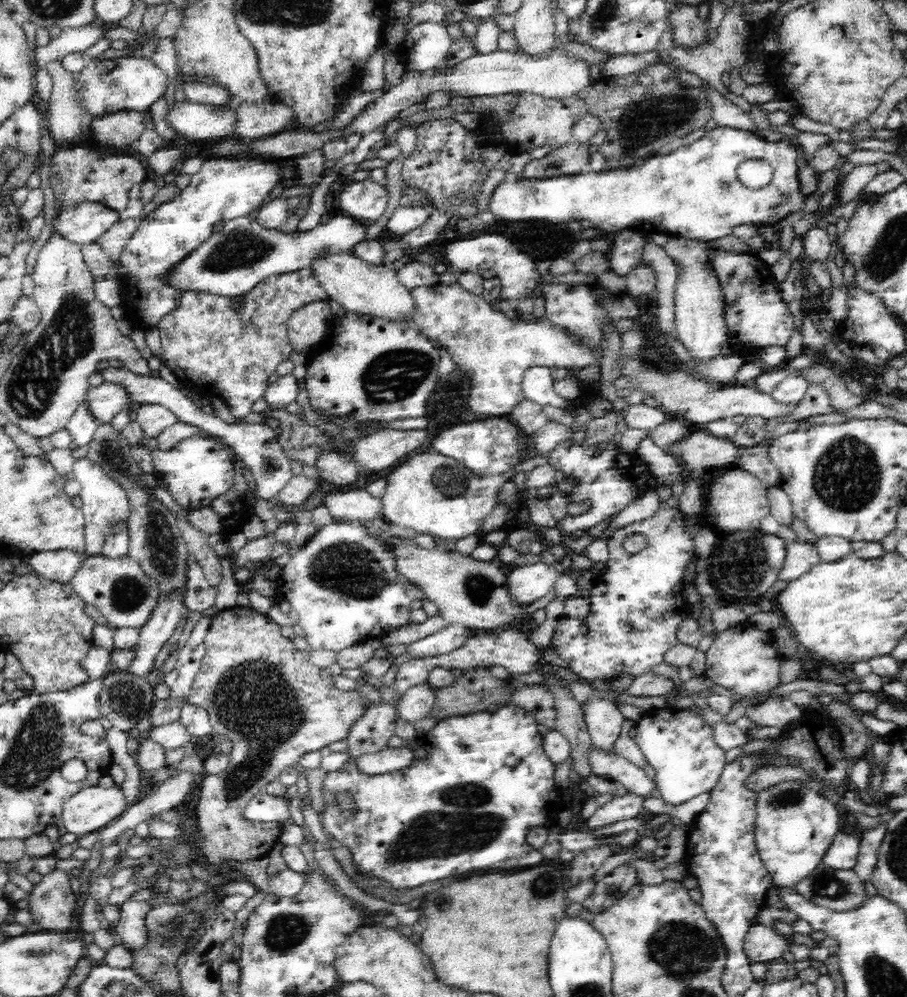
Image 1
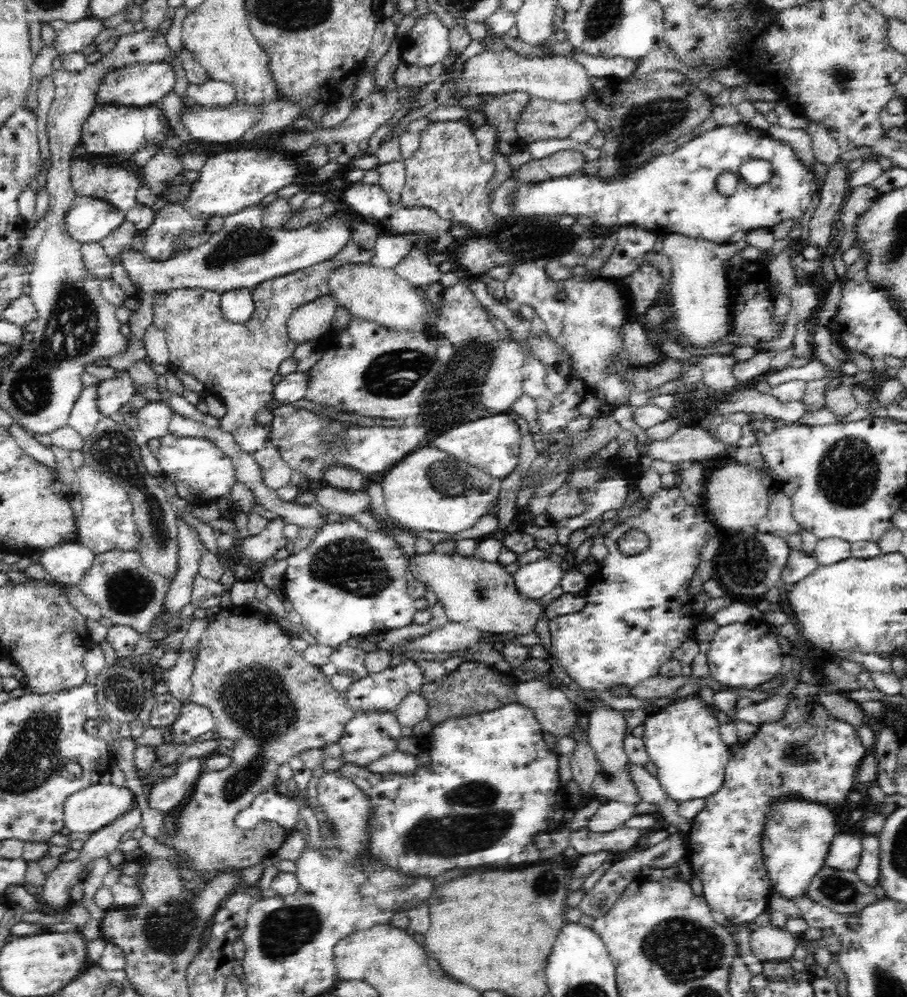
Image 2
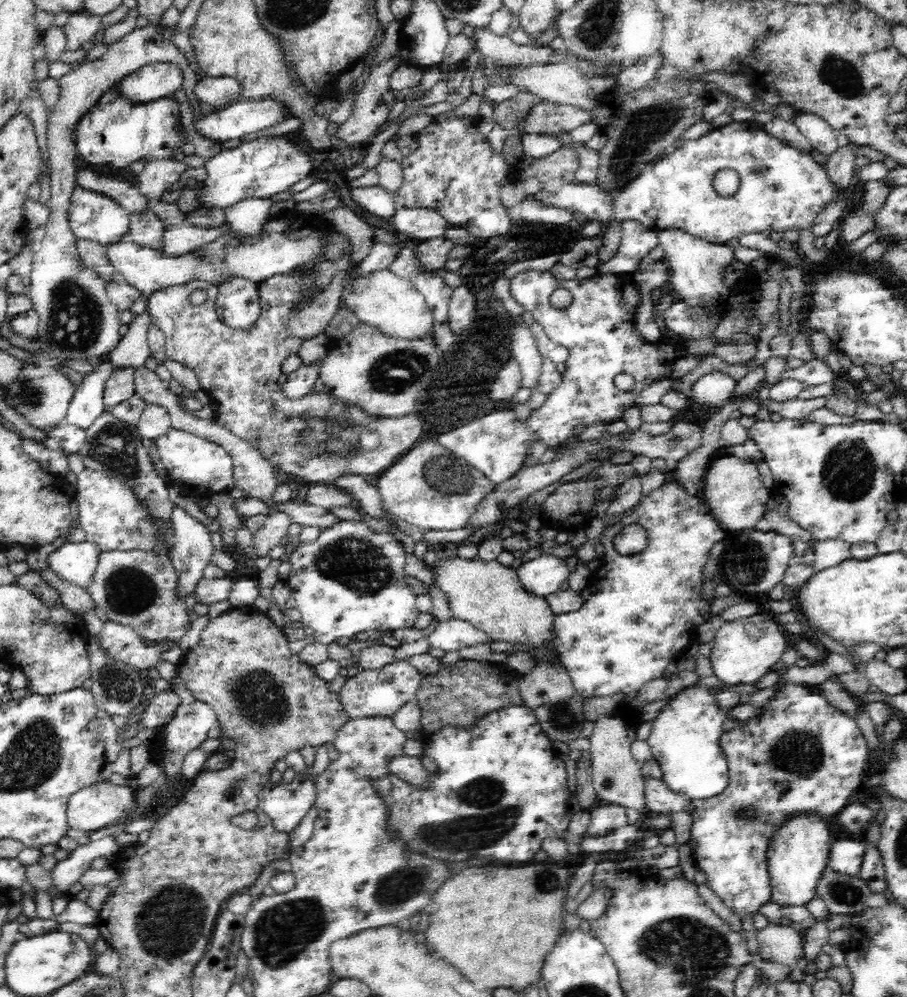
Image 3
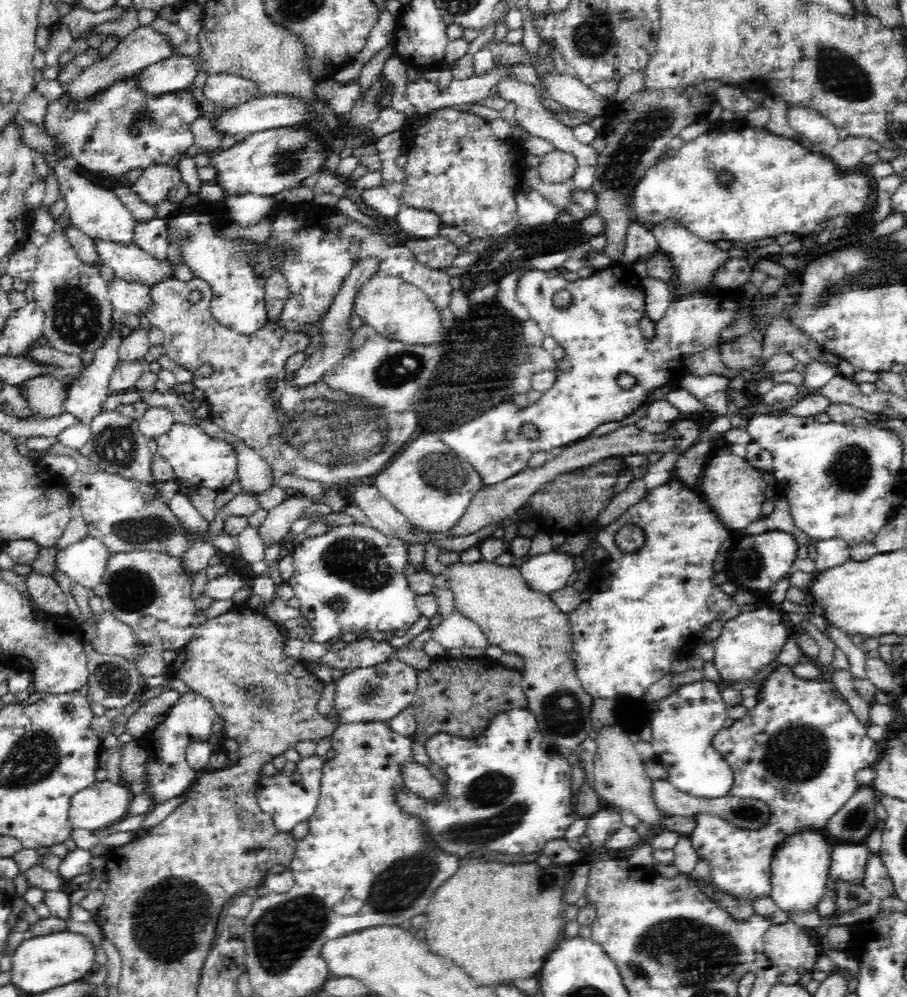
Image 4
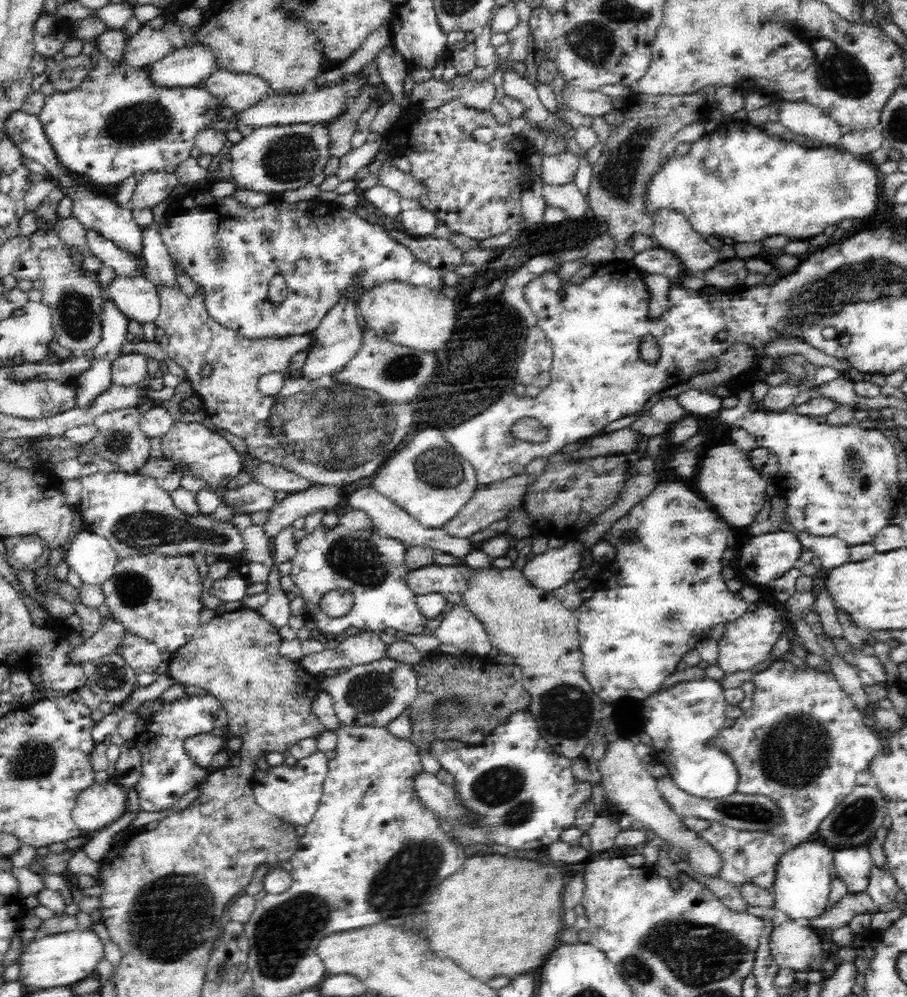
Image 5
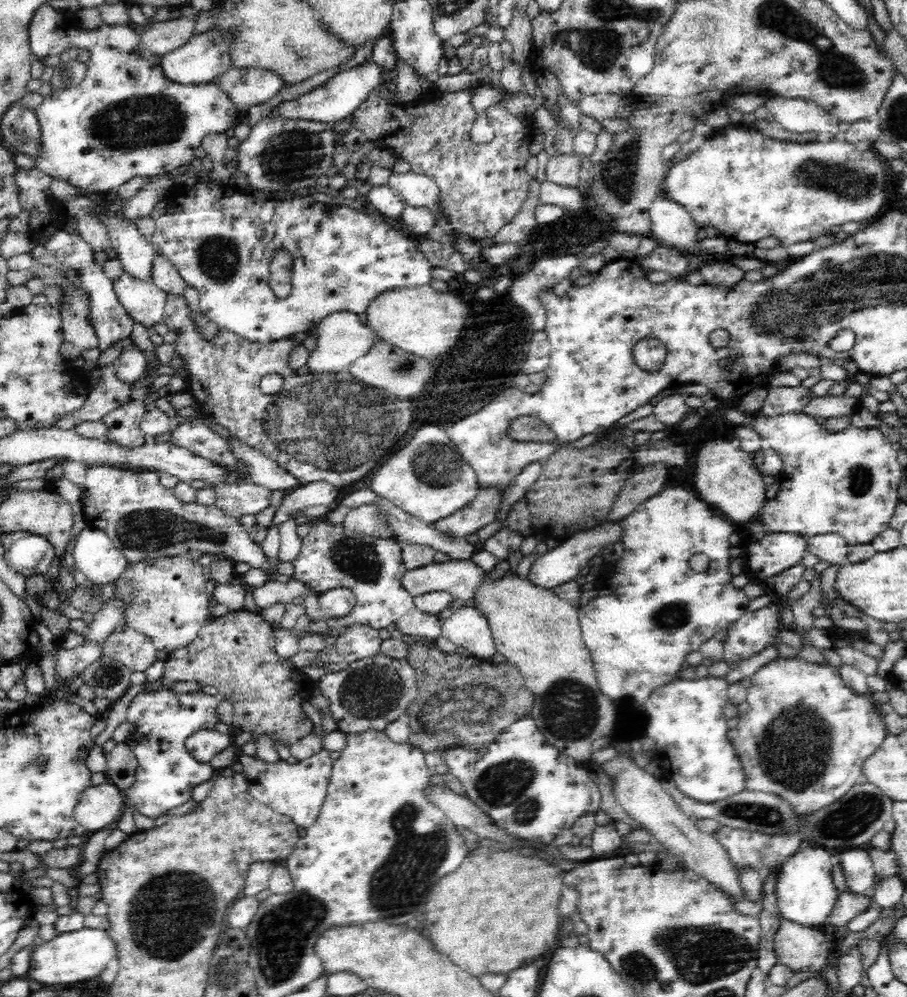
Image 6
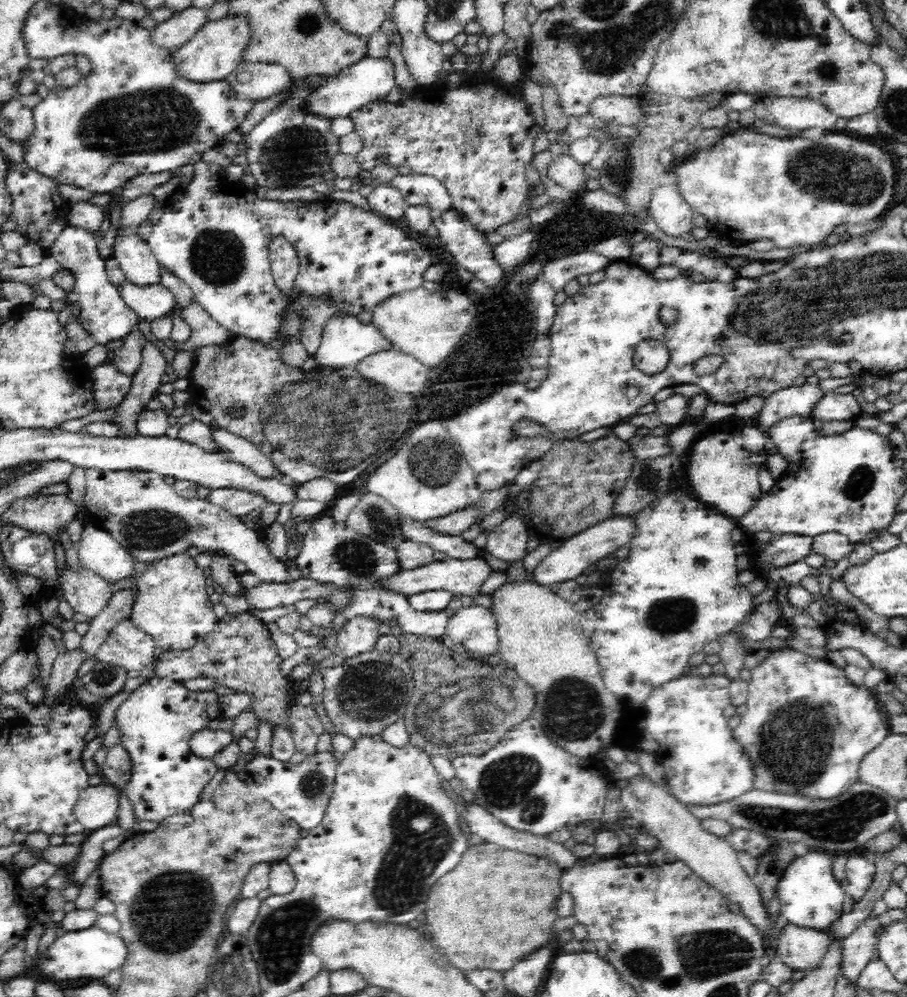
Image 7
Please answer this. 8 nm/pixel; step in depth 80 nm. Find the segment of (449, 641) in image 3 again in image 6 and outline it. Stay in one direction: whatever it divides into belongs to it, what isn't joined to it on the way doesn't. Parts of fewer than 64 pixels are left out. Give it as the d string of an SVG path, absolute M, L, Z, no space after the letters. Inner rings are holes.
M472 603L457 608L442 622L441 636L448 638L458 646L458 651L469 656L490 660L498 654L488 621Z

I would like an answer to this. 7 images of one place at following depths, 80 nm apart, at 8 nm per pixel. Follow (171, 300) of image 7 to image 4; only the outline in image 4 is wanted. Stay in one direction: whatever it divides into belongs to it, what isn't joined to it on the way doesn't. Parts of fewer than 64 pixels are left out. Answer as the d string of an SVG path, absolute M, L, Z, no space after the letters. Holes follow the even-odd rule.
M115 277L108 283L107 297L119 316L134 314L140 317L149 312L152 293L148 285Z

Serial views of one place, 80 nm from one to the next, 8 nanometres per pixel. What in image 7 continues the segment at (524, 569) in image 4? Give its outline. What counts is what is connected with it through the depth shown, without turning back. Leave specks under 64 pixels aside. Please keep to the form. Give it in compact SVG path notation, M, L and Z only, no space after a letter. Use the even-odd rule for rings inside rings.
M616 515L598 524L581 530L578 534L563 540L559 549L551 550L533 570L533 581L542 586L549 587L556 583L574 580L592 569L592 566L602 558L612 557L618 548L628 544L636 531L633 515Z

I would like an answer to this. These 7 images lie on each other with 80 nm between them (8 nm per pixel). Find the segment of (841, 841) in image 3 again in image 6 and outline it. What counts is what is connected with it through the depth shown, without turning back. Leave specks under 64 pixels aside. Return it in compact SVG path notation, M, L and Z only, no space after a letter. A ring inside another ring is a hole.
M857 847L840 852L840 865L846 880L847 891L860 895L876 882L875 870L868 847Z

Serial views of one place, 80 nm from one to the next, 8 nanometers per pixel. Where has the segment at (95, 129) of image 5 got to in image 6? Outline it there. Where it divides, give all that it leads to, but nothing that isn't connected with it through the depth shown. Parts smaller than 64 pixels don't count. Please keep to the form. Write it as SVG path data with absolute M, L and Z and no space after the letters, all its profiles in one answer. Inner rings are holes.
M44 3L35 12L29 26L34 58L58 56L72 46L84 48L90 53L84 80L69 89L52 89L52 94L44 97L35 110L41 130L41 153L34 158L37 170L52 179L67 181L84 194L109 198L135 176L166 175L179 166L191 164L196 158L194 150L200 148L202 136L225 133L233 127L234 118L246 113L246 110L238 109L230 96L212 80L206 84L178 85L161 76L161 58L137 52L140 32L136 32L132 24L132 21L116 25L104 23L97 29L87 30L79 26L72 14Z

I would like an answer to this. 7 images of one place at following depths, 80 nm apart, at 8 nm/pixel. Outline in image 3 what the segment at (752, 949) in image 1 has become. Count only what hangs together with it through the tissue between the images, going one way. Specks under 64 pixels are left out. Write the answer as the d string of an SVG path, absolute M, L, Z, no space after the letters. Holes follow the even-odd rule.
M770 923L762 931L758 931L757 940L759 955L764 961L792 968L805 956L804 938L800 930L791 925Z

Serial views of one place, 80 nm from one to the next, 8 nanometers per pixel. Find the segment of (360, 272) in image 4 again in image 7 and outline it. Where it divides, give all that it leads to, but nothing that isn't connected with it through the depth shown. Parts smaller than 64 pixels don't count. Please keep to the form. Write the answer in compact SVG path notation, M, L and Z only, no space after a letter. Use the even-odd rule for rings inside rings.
M341 315L330 318L326 322L324 331L322 331L320 346L312 357L317 362L316 368L355 367L356 363L360 362L362 358L366 358L366 356L378 350L390 350L390 348L393 348L392 343L371 325L362 324L354 316Z

